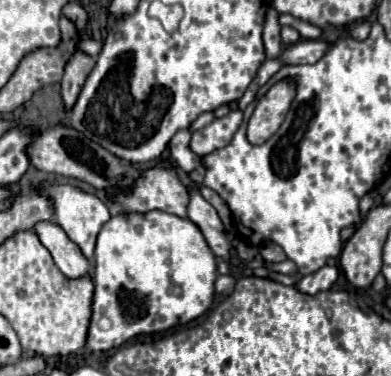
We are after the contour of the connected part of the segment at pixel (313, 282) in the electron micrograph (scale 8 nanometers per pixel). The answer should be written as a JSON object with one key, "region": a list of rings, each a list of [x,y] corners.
{"region":[[[324,265],[322,269],[310,273],[310,275],[304,275],[302,281],[296,285],[302,293],[308,293],[308,295],[314,295],[318,291],[324,291],[324,289],[330,289],[330,285],[338,279],[338,267],[334,265]]]}

